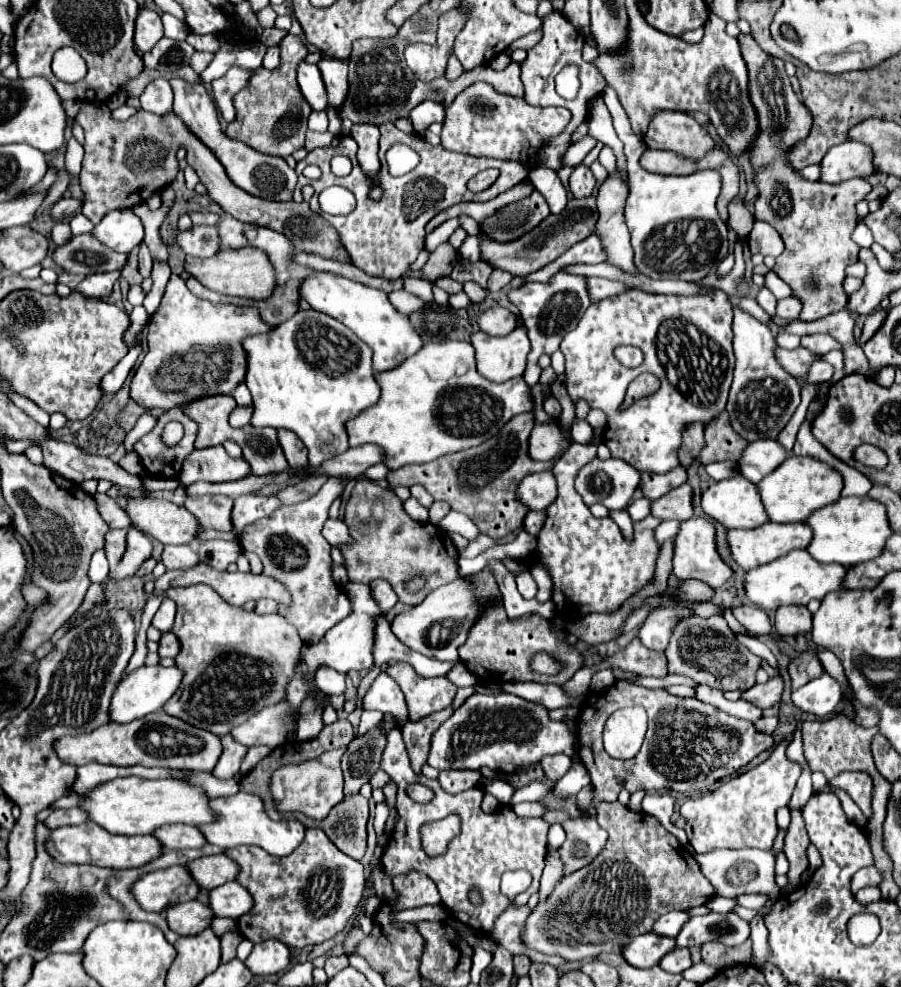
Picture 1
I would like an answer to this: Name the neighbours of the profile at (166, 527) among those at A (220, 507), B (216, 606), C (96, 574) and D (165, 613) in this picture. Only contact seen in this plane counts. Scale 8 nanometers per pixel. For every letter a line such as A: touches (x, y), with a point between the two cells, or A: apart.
A: touches (194, 516)
B: apart
C: apart
D: apart

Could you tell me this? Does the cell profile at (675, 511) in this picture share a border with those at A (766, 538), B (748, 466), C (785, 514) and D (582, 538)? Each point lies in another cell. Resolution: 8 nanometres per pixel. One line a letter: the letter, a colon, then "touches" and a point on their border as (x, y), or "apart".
A: apart
B: apart
C: apart
D: touches (656, 516)

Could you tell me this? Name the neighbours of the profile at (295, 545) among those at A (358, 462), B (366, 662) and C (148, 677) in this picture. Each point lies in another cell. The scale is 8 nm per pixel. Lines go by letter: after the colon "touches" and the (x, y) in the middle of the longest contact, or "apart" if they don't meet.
A: touches (337, 475)
B: touches (337, 622)
C: apart

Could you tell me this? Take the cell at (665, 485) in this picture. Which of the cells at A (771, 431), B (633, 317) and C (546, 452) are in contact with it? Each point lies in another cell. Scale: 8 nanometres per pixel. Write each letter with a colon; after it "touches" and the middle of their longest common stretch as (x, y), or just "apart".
A: apart
B: touches (663, 472)
C: apart

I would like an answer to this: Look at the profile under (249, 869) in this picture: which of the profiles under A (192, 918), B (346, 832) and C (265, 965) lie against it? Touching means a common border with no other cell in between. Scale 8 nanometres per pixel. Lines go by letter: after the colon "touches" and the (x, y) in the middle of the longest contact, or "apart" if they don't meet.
A: apart
B: touches (333, 844)
C: touches (276, 940)

